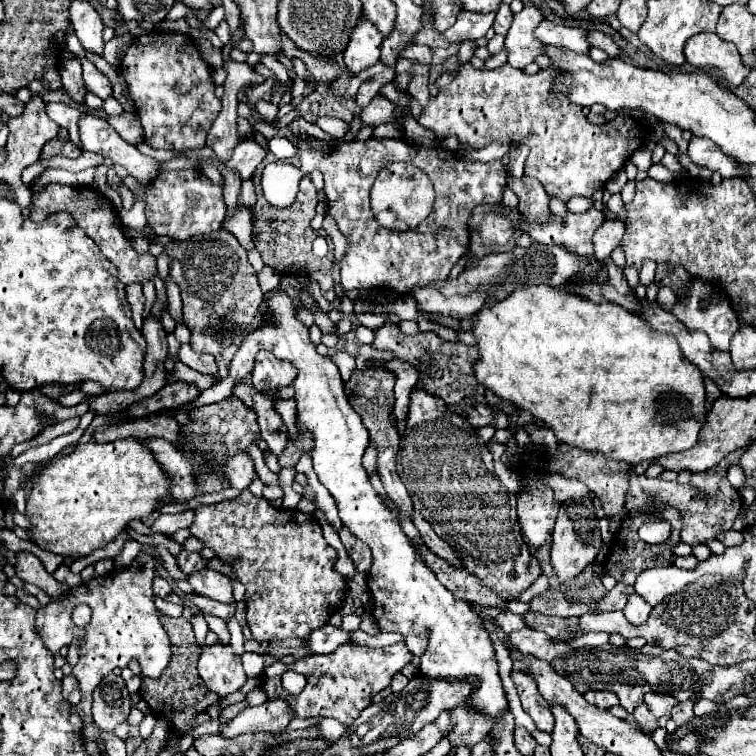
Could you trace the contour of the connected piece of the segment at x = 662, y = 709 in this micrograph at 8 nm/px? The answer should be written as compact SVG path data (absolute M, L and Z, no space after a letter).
M646 693L644 695L644 701L646 701L646 705L650 707L650 711L656 717L670 715L670 709L678 703L676 697L672 697L672 695L660 695L660 693Z

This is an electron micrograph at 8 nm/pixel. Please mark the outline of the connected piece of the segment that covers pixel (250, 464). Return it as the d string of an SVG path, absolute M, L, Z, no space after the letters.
M234 455L226 461L226 477L230 479L230 485L236 487L236 489L246 489L254 479L258 479L258 473L256 473L256 467L254 467L254 461L250 459L250 455Z

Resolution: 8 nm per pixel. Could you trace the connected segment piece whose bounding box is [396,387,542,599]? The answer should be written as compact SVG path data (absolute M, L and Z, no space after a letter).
M416 387L410 391L410 411L408 411L408 421L406 421L404 435L402 435L402 439L400 439L400 451L398 451L398 459L396 459L396 471L398 471L398 475L402 477L402 481L406 483L406 487L410 489L410 497L412 497L412 501L414 501L416 511L422 513L422 517L432 525L432 529L436 531L436 535L440 535L448 545L452 545L462 559L468 559L468 557L476 559L476 567L466 567L466 571L472 573L472 575L476 575L482 585L490 587L490 589L496 591L496 593L506 593L506 595L510 595L510 597L506 597L506 599L516 599L516 597L518 597L518 585L532 585L532 583L542 575L540 563L538 563L538 559L528 551L528 545L526 545L526 541L524 541L524 537L522 537L522 531L520 531L520 525L518 525L516 495L510 493L510 491L500 483L498 475L494 473L492 453L488 451L488 447L486 447L486 443L482 441L482 437L478 435L478 431L476 431L464 417L460 417L460 415L454 413L454 411L448 411L448 409L446 409L446 403L444 403L442 399L430 395L430 393L422 391L422 389L416 389Z

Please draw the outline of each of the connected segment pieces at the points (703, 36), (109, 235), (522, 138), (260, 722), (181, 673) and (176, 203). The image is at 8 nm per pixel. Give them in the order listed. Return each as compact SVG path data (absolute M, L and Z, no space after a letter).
M698 33L698 35L690 37L690 41L684 45L684 55L686 55L686 61L698 69L704 69L704 67L718 69L720 77L730 85L742 85L750 73L750 69L742 63L742 57L740 57L738 49L734 47L734 43L722 41L716 33Z
M34 183L30 185L32 191L32 209L30 209L30 219L38 221L42 219L42 213L54 213L54 211L66 211L74 217L76 225L100 247L102 255L116 265L118 269L118 279L126 283L144 283L152 281L156 275L156 259L152 255L138 255L130 243L126 241L122 233L120 219L112 207L112 203L94 187L90 185L80 185L80 187L70 187L70 185L60 185L60 183L50 183L42 191L34 189Z
M464 63L454 79L442 87L436 97L430 97L428 105L422 109L418 123L438 137L450 137L454 133L460 143L468 143L474 149L482 149L494 141L498 143L526 143L530 155L526 161L526 175L538 179L550 197L568 201L574 195L592 197L596 189L602 189L606 181L632 157L632 153L644 143L644 127L632 117L616 117L604 125L594 125L586 119L582 107L572 103L564 93L558 93L550 103L550 93L554 87L554 77L559 69L542 69L536 75L526 75L520 69L502 65L496 69L474 69L470 63Z
M268 699L258 707L246 707L230 721L230 725L222 725L220 733L224 737L236 737L254 731L284 733L292 719L294 719L292 707L284 699Z
M160 615L160 621L162 621L162 627L166 629L168 637L170 637L172 659L168 663L168 669L164 671L164 675L158 681L144 681L142 683L140 697L148 703L148 707L156 719L164 719L170 725L170 729L176 731L176 735L184 737L196 725L196 715L208 713L208 707L218 705L222 701L222 697L210 693L198 675L196 665L198 665L198 657L200 657L200 647L194 639L192 625L184 617L172 619L172 617Z
M200 169L166 171L146 191L146 219L156 235L172 239L190 239L196 233L210 233L222 227L226 203L222 203L222 187L214 185Z

